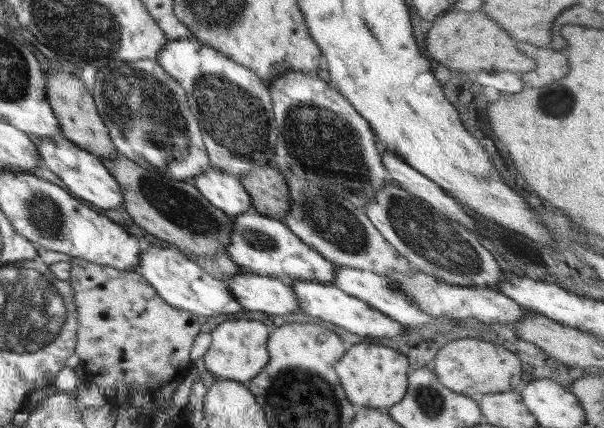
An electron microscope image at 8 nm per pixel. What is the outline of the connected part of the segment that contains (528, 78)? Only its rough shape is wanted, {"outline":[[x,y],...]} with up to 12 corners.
{"outline":[[531,43],[516,47],[536,62],[522,75],[525,88],[539,88],[569,70],[565,50]]}

